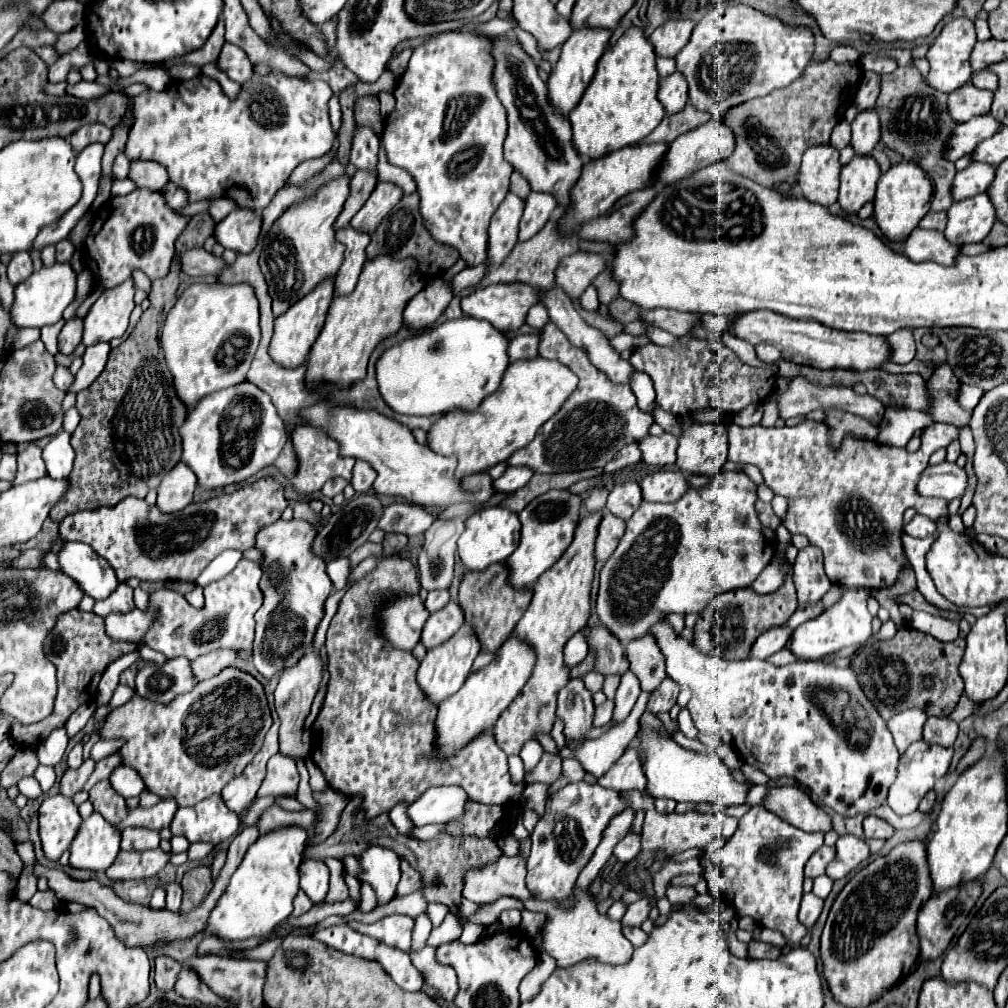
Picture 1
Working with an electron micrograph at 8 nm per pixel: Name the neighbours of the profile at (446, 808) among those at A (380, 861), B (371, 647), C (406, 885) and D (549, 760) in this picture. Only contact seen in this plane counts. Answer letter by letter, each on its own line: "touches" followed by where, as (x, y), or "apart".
A: apart
B: touches (442, 786)
C: apart
D: apart

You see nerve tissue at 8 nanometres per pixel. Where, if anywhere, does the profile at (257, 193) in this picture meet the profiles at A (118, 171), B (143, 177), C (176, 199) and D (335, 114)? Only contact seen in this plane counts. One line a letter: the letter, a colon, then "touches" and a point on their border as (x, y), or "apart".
A: touches (126, 156)
B: touches (155, 162)
C: touches (181, 188)
D: touches (328, 114)

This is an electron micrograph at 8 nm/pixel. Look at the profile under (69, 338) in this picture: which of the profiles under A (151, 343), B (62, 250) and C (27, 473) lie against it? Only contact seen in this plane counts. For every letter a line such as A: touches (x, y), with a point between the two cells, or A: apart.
A: apart
B: apart
C: apart

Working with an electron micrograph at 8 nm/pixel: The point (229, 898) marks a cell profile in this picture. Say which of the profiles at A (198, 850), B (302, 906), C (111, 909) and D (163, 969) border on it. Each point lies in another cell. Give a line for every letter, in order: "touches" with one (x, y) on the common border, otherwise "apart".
A: apart
B: touches (293, 901)
C: touches (228, 882)
D: apart

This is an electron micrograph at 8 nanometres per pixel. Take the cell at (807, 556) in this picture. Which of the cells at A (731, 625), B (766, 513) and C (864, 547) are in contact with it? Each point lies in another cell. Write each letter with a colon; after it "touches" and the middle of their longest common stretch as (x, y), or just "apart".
A: touches (794, 586)
B: apart
C: touches (822, 562)

